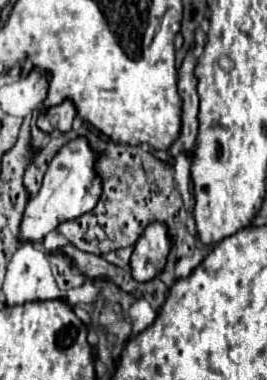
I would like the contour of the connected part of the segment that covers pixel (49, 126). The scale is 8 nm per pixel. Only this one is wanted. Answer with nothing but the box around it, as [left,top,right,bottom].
[36,101,76,133]

